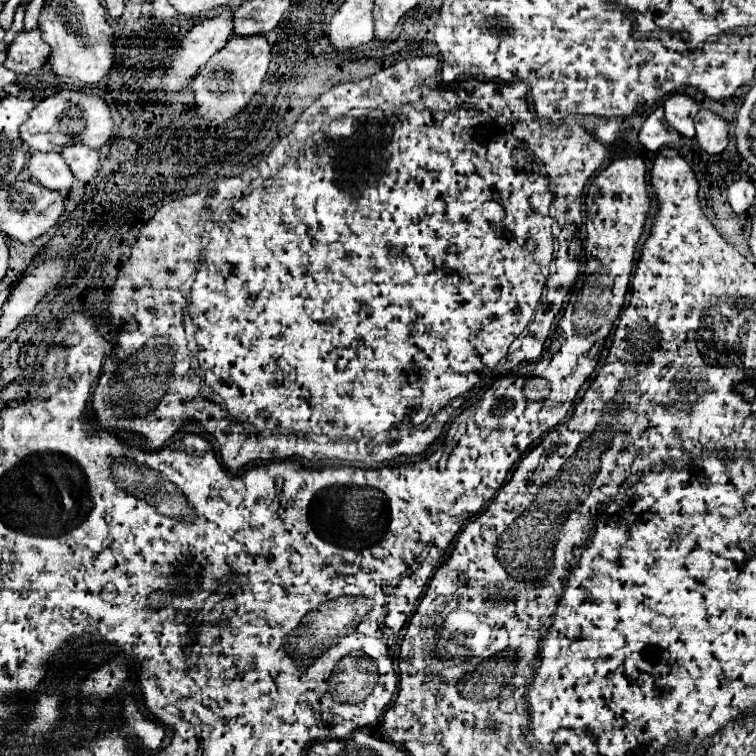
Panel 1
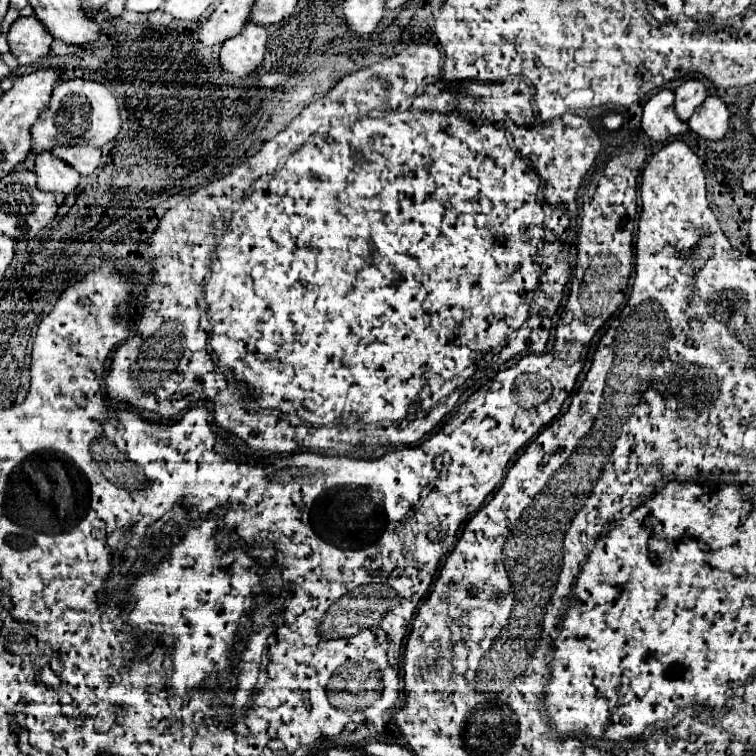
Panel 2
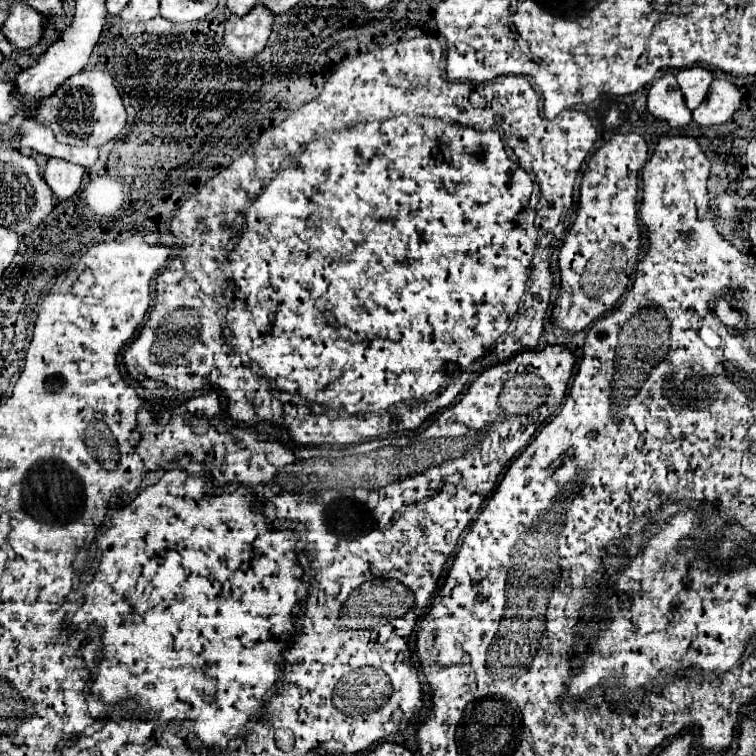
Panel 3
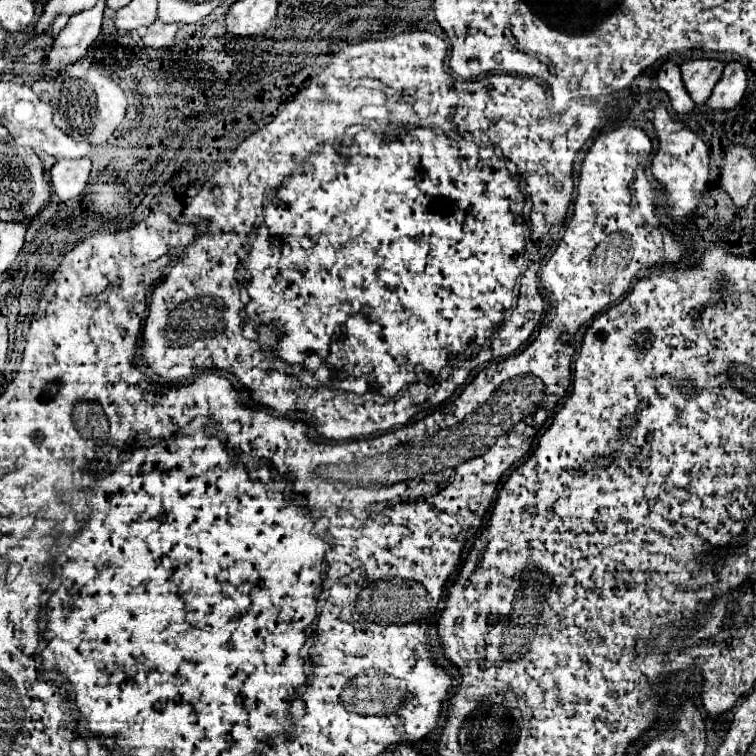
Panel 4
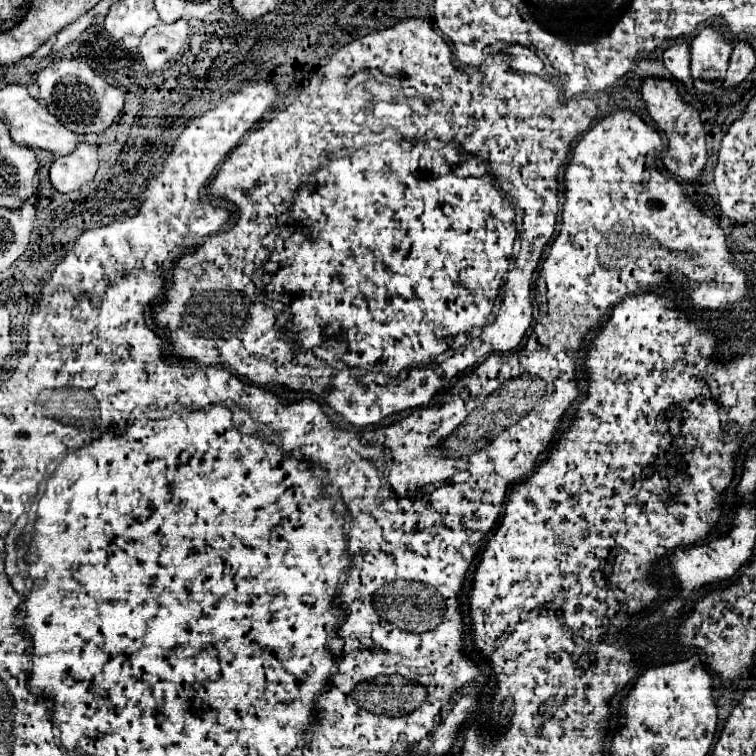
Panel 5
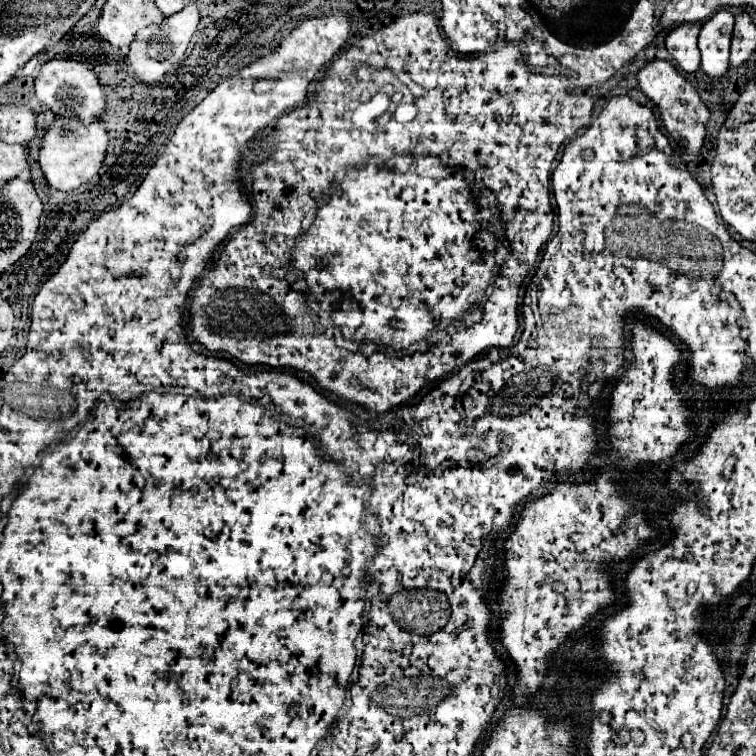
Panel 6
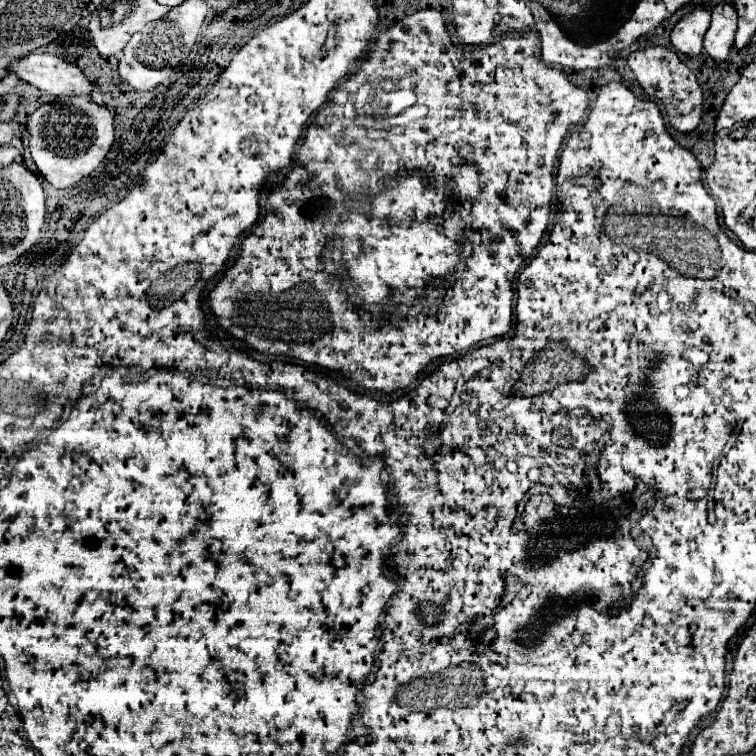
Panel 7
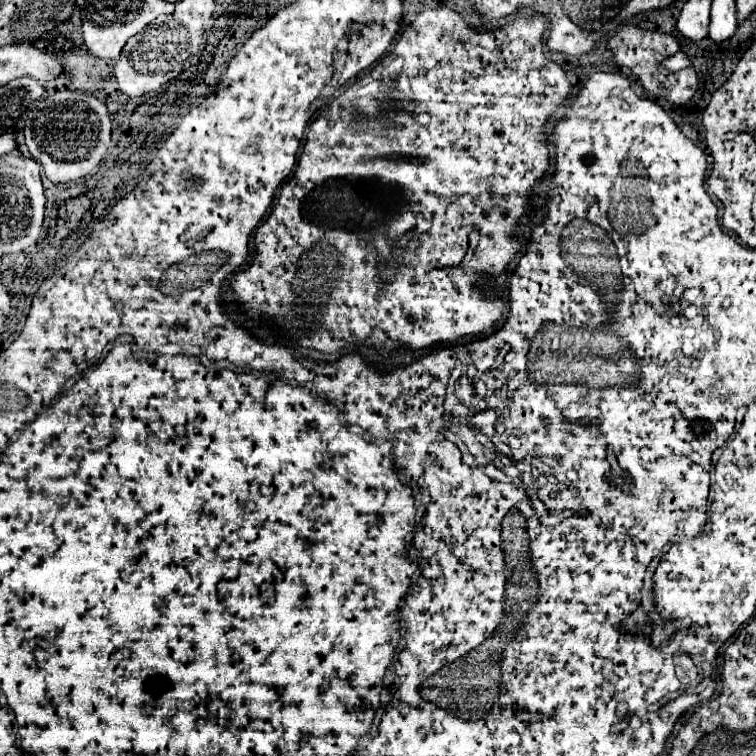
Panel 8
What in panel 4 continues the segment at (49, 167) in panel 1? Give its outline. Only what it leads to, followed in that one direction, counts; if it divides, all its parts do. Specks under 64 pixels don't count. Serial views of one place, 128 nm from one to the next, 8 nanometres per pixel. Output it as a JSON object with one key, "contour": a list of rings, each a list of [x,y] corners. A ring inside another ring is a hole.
{"contour":[[[80,158],[80,160],[58,160],[50,168],[50,182],[54,188],[54,194],[60,200],[70,200],[76,198],[78,194],[84,192],[90,176],[90,160]]]}

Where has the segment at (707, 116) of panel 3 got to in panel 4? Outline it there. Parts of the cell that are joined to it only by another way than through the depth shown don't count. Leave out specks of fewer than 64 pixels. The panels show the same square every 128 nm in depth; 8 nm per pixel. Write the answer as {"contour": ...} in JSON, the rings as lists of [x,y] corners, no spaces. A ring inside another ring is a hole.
{"contour":[[[730,62],[724,66],[724,74],[714,86],[706,106],[716,112],[732,110],[740,104],[744,92],[746,92],[746,70],[738,62]]]}

